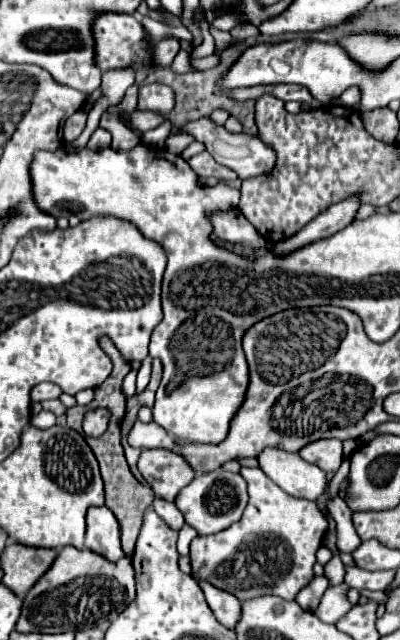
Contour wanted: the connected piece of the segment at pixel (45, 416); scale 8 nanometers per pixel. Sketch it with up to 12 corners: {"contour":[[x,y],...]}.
{"contour":[[41,411],[31,419],[35,427],[49,429],[55,425],[51,411]]}

